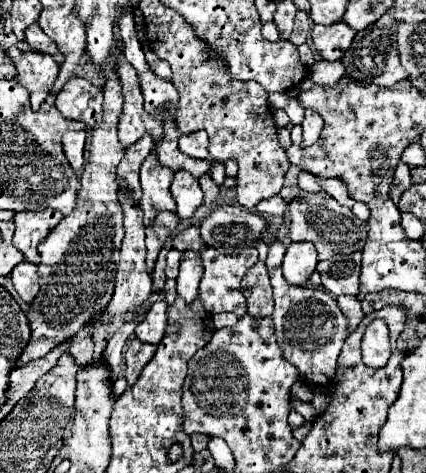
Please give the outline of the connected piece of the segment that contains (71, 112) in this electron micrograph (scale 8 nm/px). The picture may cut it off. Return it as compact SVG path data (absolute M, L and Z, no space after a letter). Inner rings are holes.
M73 76L73 80L55 96L55 106L65 118L83 120L89 128L95 128L101 122L101 104L103 92L77 76Z

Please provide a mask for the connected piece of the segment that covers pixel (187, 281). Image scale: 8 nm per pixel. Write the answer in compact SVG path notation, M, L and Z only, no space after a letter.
M187 250L181 258L179 276L177 276L177 294L183 296L187 302L195 300L199 294L199 282L203 276L203 264L197 252Z

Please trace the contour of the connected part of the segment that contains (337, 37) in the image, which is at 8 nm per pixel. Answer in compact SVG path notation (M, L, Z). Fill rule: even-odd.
M337 22L331 26L315 24L311 36L323 60L341 60L355 38L355 30L351 30L345 22Z

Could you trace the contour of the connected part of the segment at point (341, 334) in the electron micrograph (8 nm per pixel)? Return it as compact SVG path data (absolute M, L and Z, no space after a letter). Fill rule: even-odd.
M281 266L269 270L269 280L275 298L275 310L271 318L285 360L295 364L301 376L311 380L315 386L329 384L329 380L335 376L337 356L347 338L347 320L339 310L335 298L321 288L301 288L289 284L281 274Z

